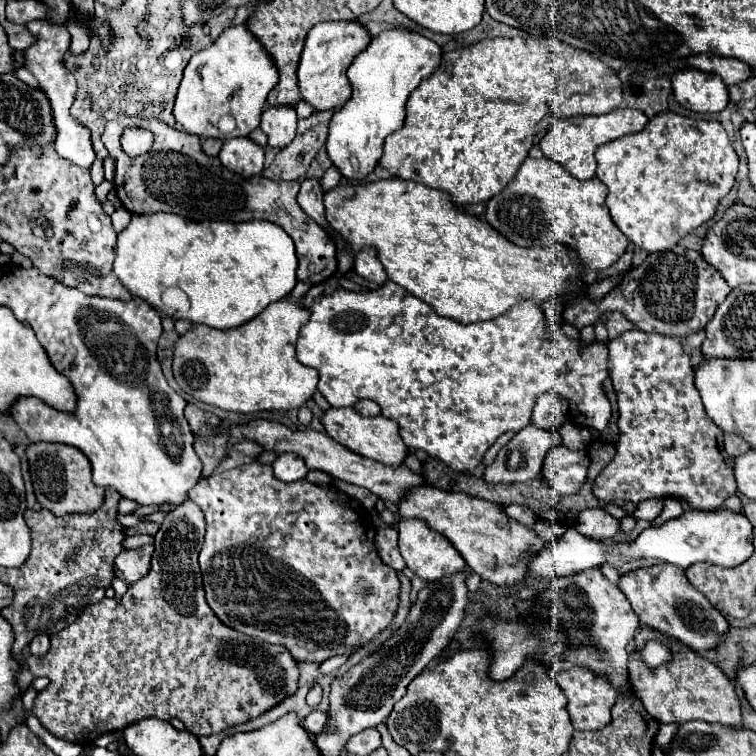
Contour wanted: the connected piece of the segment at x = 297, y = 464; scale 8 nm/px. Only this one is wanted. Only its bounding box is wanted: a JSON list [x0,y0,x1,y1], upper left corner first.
[272,453,308,483]

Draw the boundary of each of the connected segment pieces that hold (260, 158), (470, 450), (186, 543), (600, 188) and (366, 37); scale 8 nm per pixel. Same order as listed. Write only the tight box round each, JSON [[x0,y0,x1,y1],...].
[[218,137,264,177],[296,281,612,473],[28,499,298,745],[484,159,628,273],[298,23,370,111]]

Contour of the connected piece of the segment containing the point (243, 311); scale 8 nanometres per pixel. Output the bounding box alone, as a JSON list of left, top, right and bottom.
[114,213,298,329]

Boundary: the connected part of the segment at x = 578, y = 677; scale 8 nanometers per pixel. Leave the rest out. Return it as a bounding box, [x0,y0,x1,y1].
[556,667,616,731]

